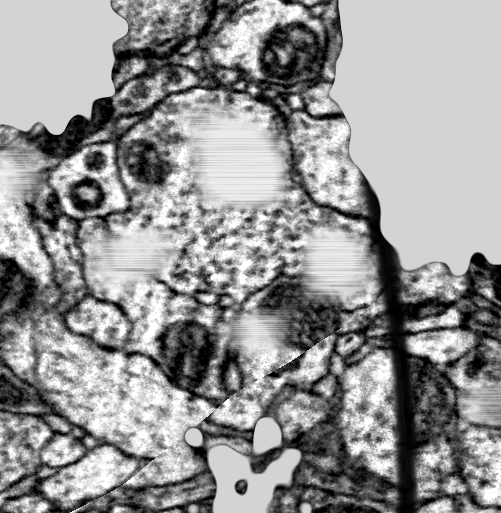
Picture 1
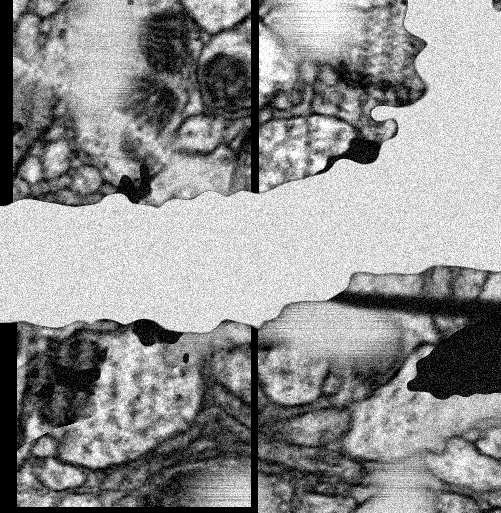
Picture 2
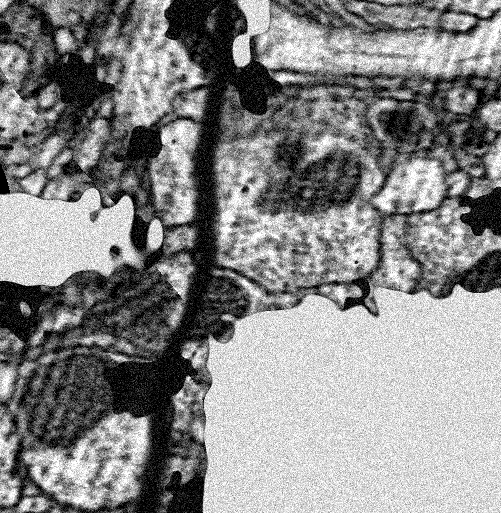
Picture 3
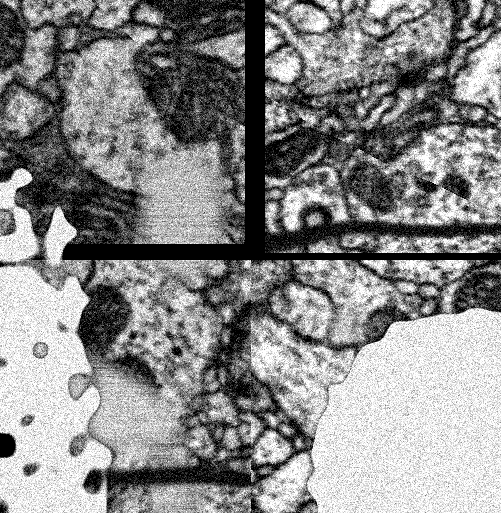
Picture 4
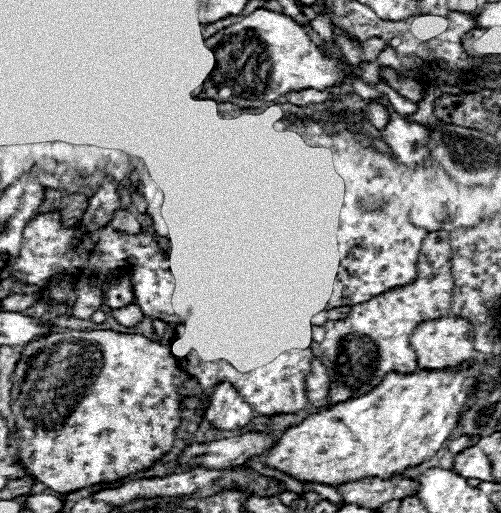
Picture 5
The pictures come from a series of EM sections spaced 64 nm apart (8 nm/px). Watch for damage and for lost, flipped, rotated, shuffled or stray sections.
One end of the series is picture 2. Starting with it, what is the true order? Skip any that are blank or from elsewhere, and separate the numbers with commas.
2, 1, 4, 5, 3

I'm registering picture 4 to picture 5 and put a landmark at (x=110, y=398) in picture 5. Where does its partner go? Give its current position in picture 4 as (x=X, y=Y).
(x=128, y=106)

